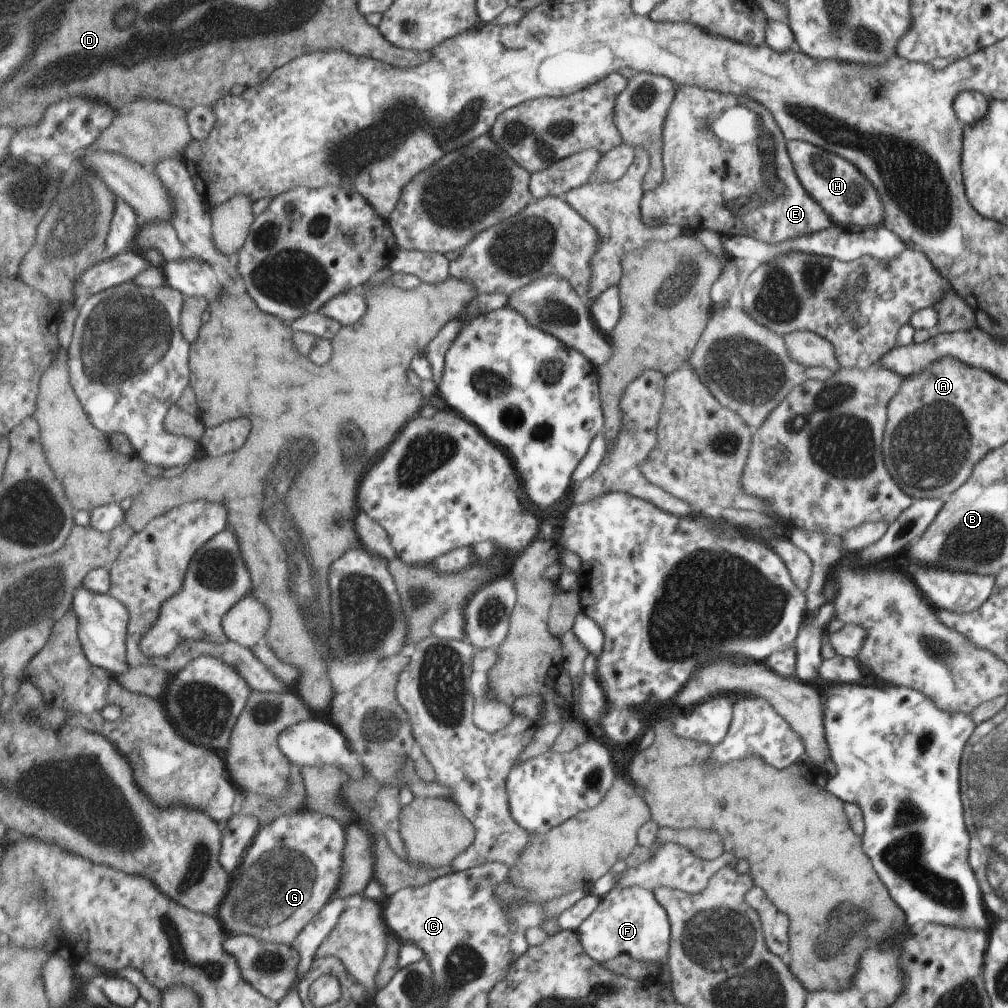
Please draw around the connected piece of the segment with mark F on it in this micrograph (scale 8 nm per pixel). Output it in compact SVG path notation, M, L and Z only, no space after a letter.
M615 887L601 898L598 909L578 928L584 951L596 961L613 960L627 954L634 961L653 963L660 967L655 980L669 982L668 942L670 926L666 912L643 887Z

